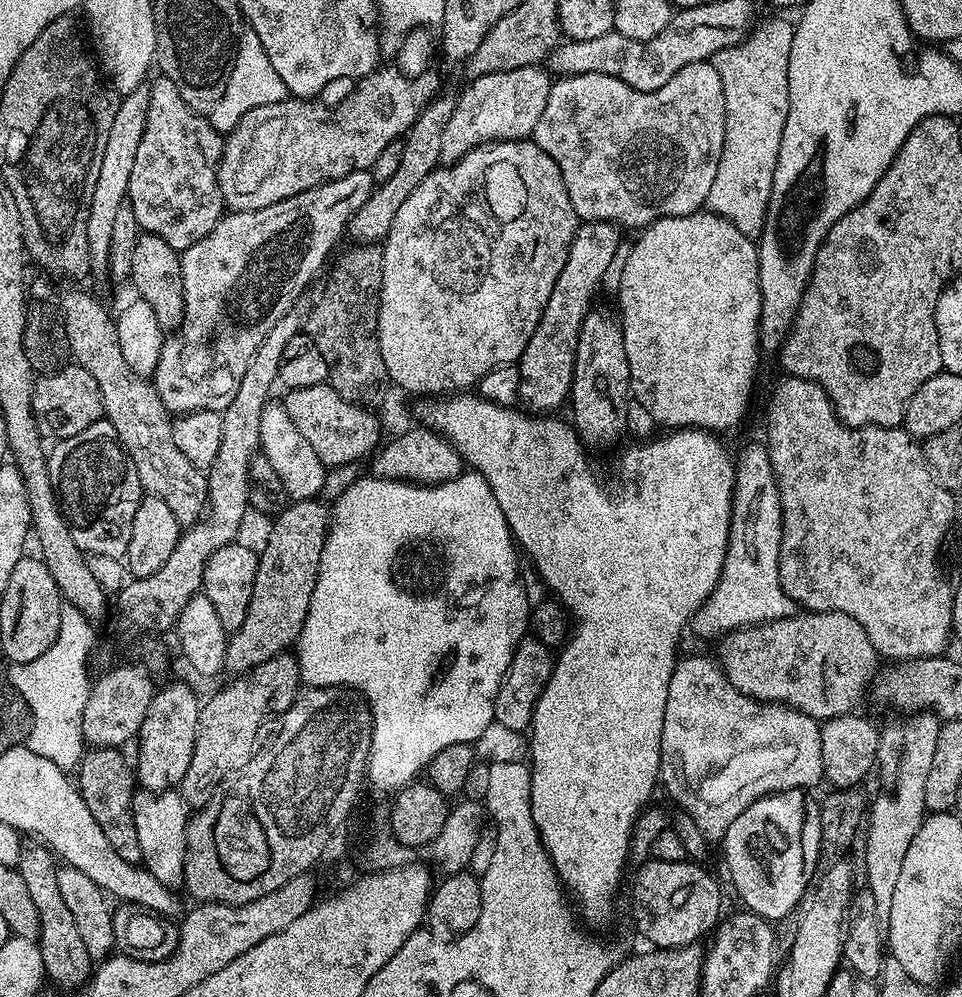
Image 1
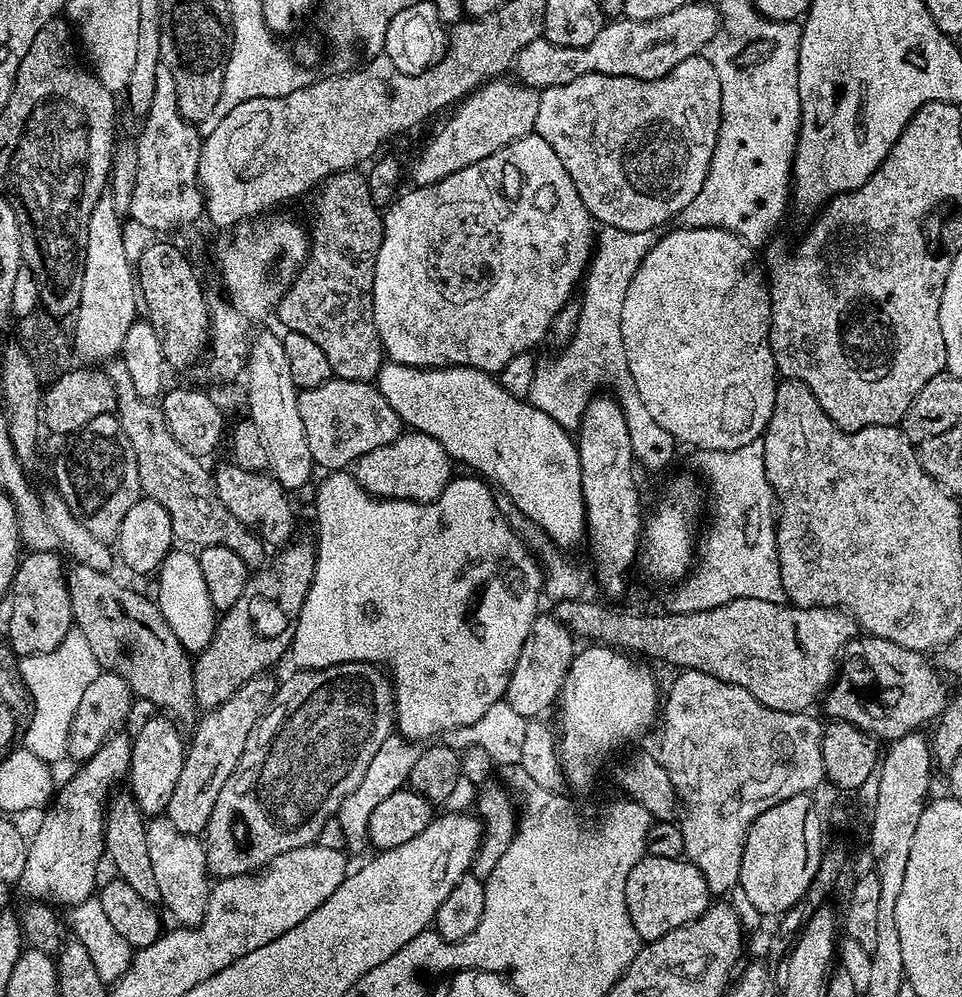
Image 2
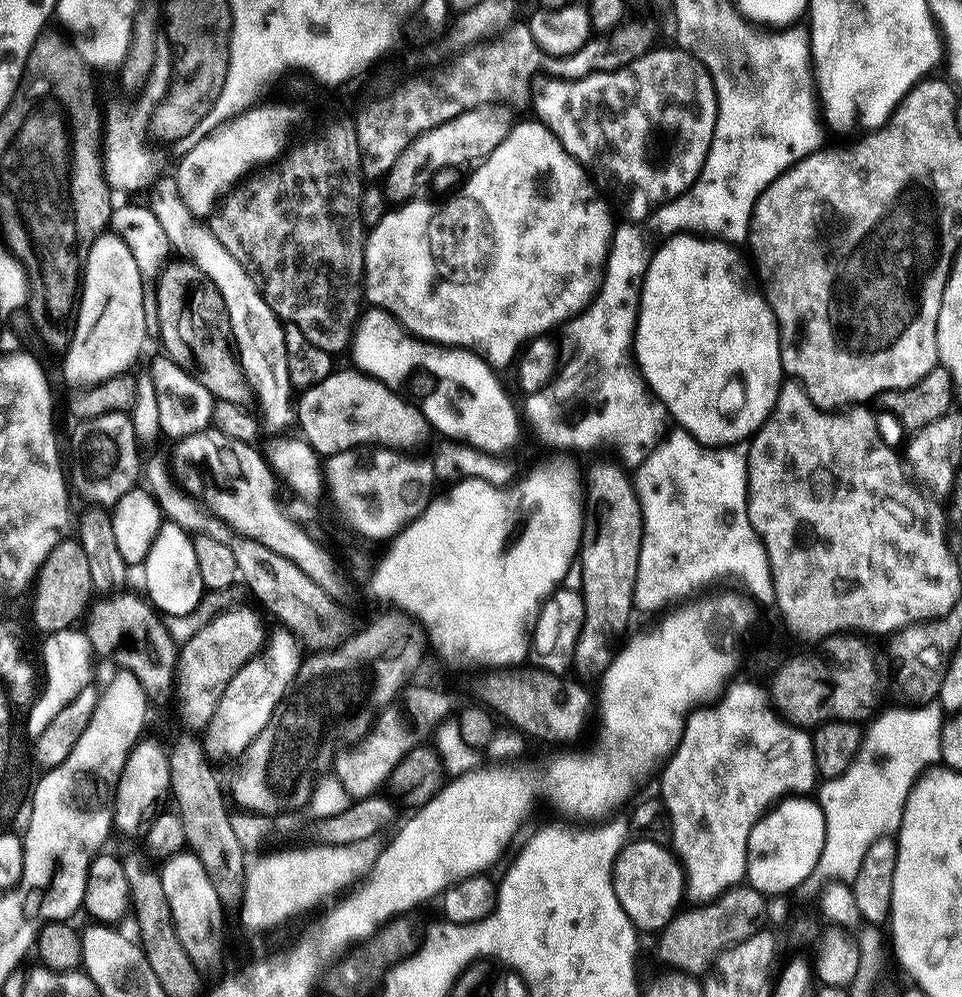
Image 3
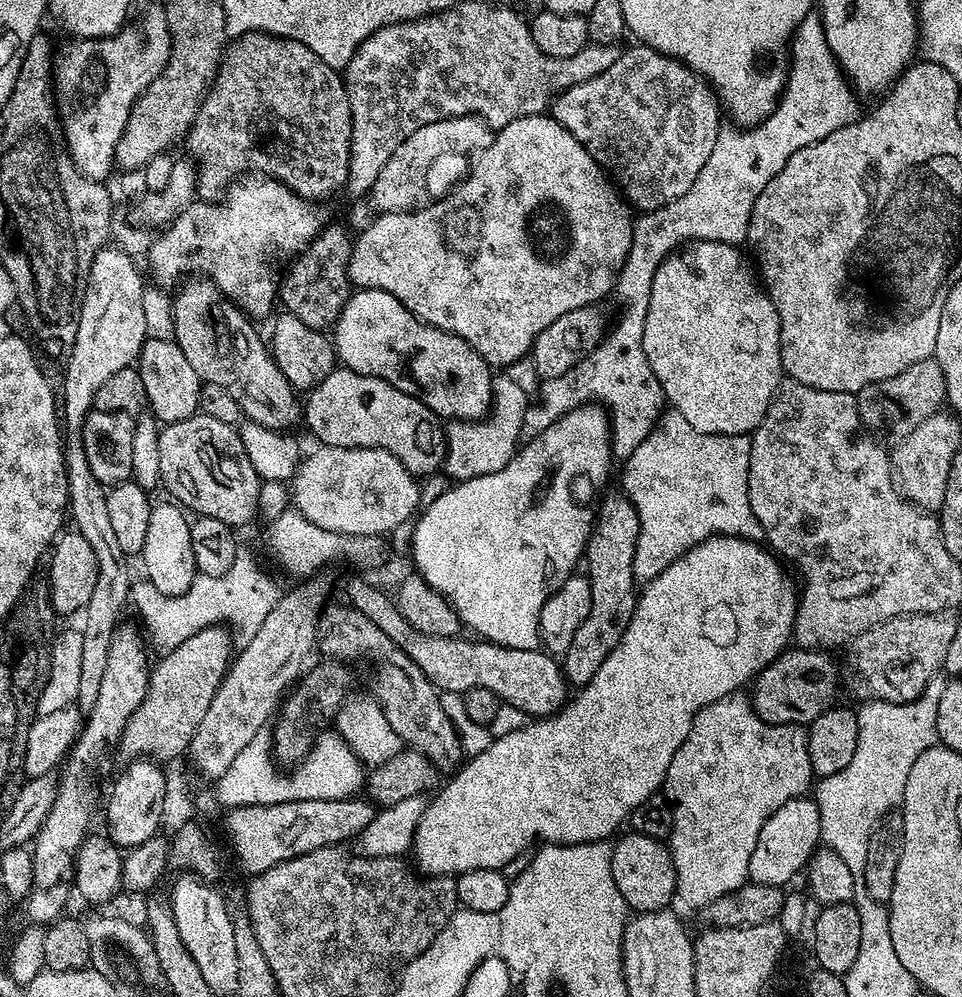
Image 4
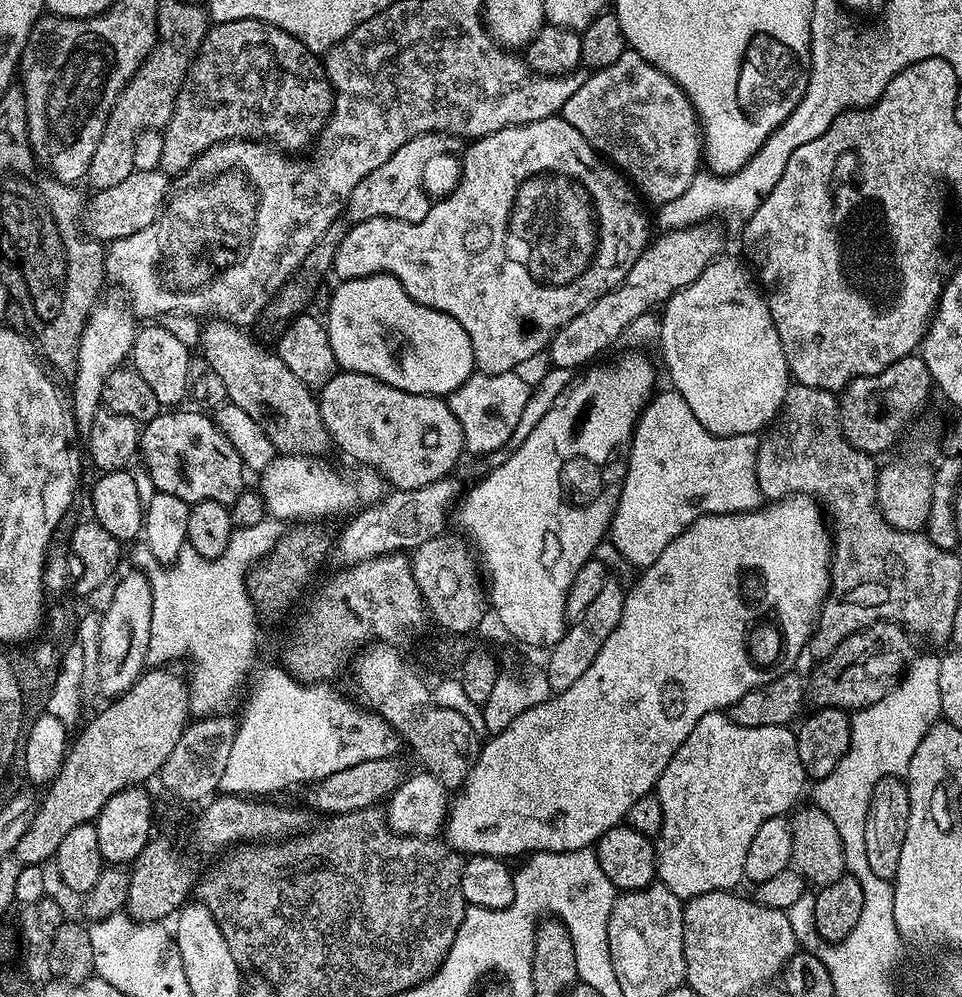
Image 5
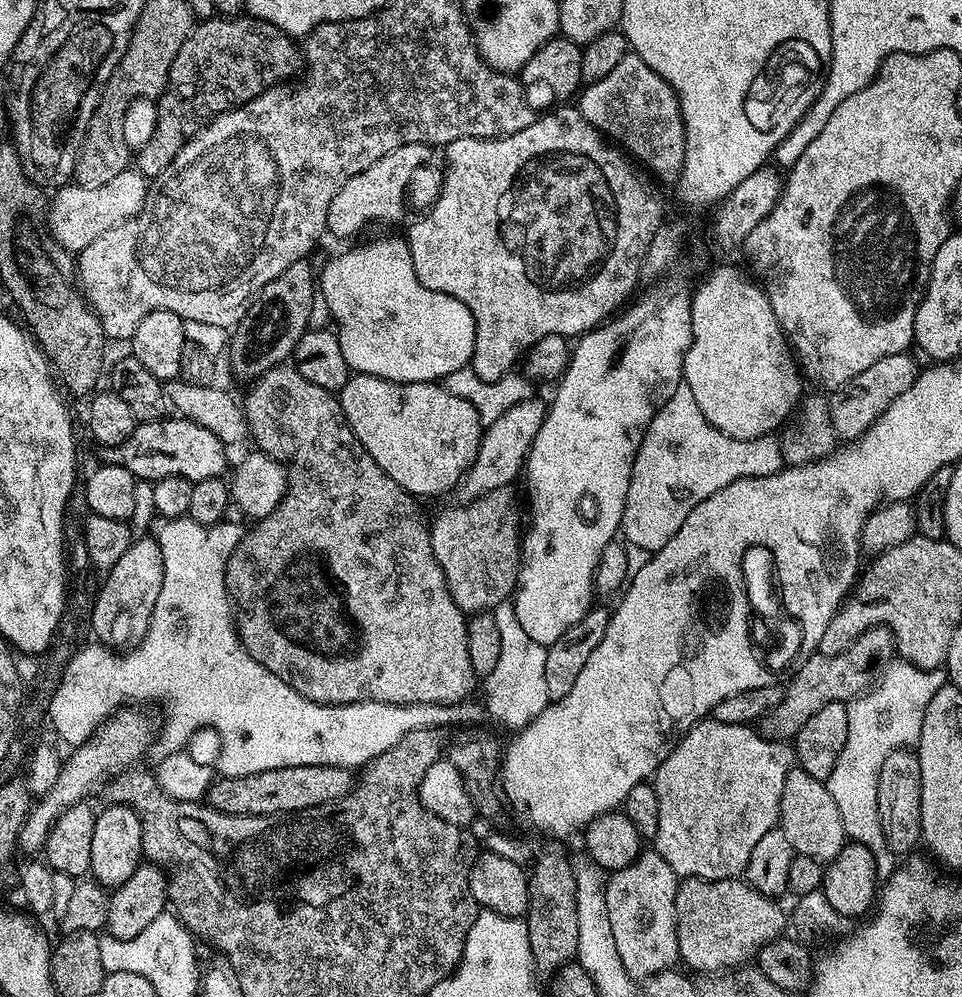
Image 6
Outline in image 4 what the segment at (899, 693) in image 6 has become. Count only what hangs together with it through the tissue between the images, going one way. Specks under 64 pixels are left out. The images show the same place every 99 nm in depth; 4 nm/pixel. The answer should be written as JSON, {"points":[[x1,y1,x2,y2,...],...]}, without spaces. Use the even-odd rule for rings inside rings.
{"points":[[937,674,930,678,920,697,909,704,895,704,889,700,861,703,856,712,858,750,854,750,850,766,838,770,838,774,823,777,815,785,814,799,816,809,820,811,820,827,833,840,835,851,857,878,863,877,868,865,868,847,874,842,878,825,889,815,888,807,904,795,910,766,918,762,918,754,937,743,938,706,945,687,945,677]]}

